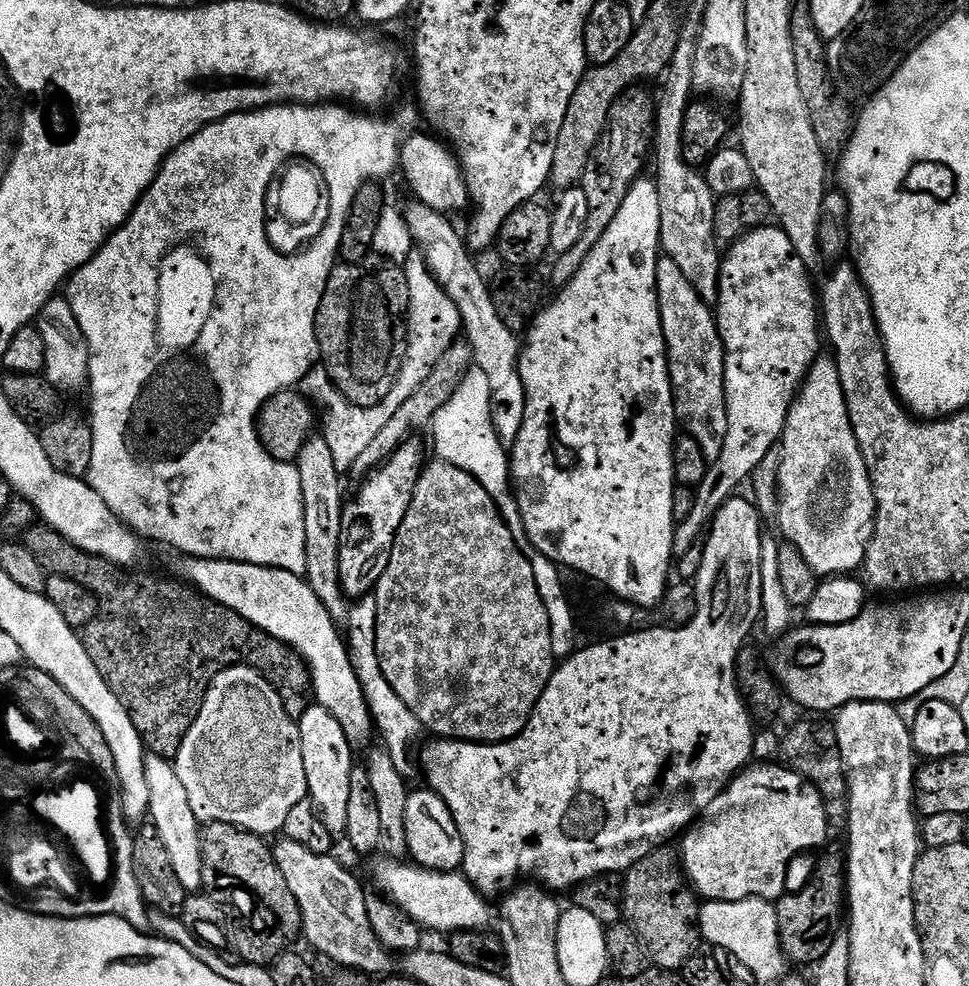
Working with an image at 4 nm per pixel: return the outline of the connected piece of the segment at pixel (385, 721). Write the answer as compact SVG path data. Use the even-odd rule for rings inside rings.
M369 594L361 597L350 609L346 621L348 627L348 634L346 633L346 646L349 651L349 658L351 664L355 668L356 677L359 684L362 686L363 694L366 699L366 707L370 717L374 721L375 731L380 732L383 747L387 748L390 758L394 762L394 766L403 774L405 778L411 777L412 764L414 768L414 760L408 757L408 751L412 748L412 743L416 740L416 735L422 732L422 725L418 717L406 706L406 702L402 702L402 698L398 698L398 694L394 693L393 687L386 682L385 675L382 674L381 663L378 662L377 648L376 648L376 628L377 628L377 602L375 595Z

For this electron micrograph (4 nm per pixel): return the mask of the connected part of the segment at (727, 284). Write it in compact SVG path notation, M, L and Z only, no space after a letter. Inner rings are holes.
M779 226L756 228L741 240L734 241L723 253L720 261L720 296L714 305L714 315L724 343L724 393L728 429L722 454L709 463L706 478L694 490L694 510L690 510L690 514L686 514L686 518L675 525L672 534L673 557L682 556L705 535L716 511L737 495L736 487L743 480L745 483L763 460L773 455L784 434L784 423L790 406L822 348L822 316L818 311L818 292L814 284L812 288L812 280L804 268L807 268L805 260L797 256L790 238L786 238Z

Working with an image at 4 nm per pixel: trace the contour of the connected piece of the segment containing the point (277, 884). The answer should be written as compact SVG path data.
M205 824L200 829L200 854L202 862L208 860L212 868L220 868L220 872L228 872L228 876L236 876L240 884L248 884L252 892L256 892L256 900L260 900L260 908L276 920L276 928L280 928L280 944L256 944L256 948L240 948L244 956L252 956L252 964L271 965L276 957L282 955L302 932L300 922L300 907L294 894L290 894L290 886L286 886L286 878L282 878L282 870L272 857L272 848L261 837L253 832L244 832L241 828L235 828L229 824Z

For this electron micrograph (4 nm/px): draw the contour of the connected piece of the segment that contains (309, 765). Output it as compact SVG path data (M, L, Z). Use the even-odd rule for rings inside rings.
M313 703L298 718L300 725L300 749L302 762L306 766L308 800L320 816L320 821L334 838L344 836L346 830L346 810L349 809L350 786L352 785L352 752L354 746L349 743L338 718L330 714L322 705Z

